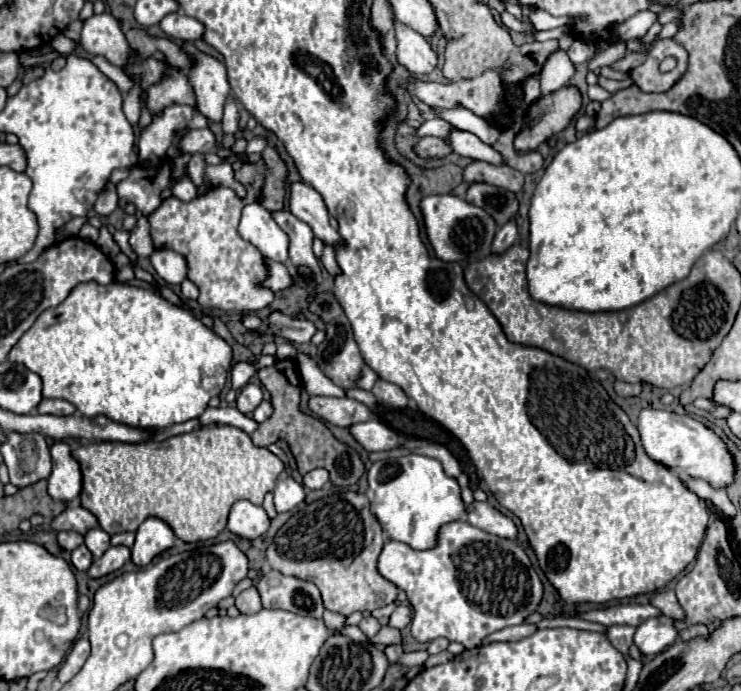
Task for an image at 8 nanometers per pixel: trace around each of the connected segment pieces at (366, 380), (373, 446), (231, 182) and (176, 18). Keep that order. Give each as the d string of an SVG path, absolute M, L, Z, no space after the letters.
M362 367L362 375L360 375L360 379L356 381L358 389L366 389L366 391L370 391L372 385L374 385L374 381L376 381L376 377L378 377L378 375L376 375L370 367Z
M368 419L362 423L354 423L348 427L352 437L366 449L366 451L388 451L400 443L400 437L376 419Z
M220 163L220 165L208 165L206 167L206 175L204 175L212 185L222 185L222 187L232 187L240 197L246 195L246 187L236 181L234 171L230 167L230 163Z
M182 11L166 15L160 21L160 29L166 35L170 35L174 39L180 39L180 41L198 41L198 39L204 37L204 25L198 19L186 15Z

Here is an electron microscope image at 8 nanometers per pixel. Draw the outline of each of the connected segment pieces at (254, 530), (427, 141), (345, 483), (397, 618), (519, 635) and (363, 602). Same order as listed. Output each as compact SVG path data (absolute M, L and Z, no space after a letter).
M236 501L230 509L226 529L238 535L240 539L252 541L262 533L266 533L268 525L270 525L270 519L262 507L252 505L250 501Z
M424 137L416 147L416 153L422 157L444 157L450 151L452 149L446 145L446 141L442 141L438 137Z
M278 361L272 367L260 369L258 373L260 383L264 385L264 389L270 393L270 401L274 405L274 413L268 421L264 421L258 431L252 435L252 441L258 447L268 447L272 443L276 443L278 439L286 441L296 457L298 463L298 471L304 475L310 469L316 467L324 467L330 473L330 483L336 487L350 487L356 485L358 479L364 473L364 463L362 459L356 455L354 449L346 447L344 443L340 443L332 431L316 417L304 415L298 405L300 405L300 377L298 371L294 367L292 361Z
M398 605L398 607L394 609L394 613L390 615L388 625L390 625L390 627L396 627L396 629L404 629L406 625L410 625L410 621L412 621L412 611L410 611L410 607Z
M516 625L516 627L506 627L502 631L496 631L492 635L488 635L484 639L484 643L492 643L492 641L518 641L518 639L524 639L526 635L530 635L536 627L534 625Z
M340 491L296 511L278 529L266 551L266 559L272 569L284 575L312 581L320 589L326 609L350 615L354 611L374 611L392 603L398 595L396 585L384 579L376 569L382 545L384 531L370 511L368 497Z

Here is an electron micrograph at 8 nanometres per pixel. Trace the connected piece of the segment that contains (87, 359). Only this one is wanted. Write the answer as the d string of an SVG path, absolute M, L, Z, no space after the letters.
M80 283L74 287L74 291L56 307L46 309L36 321L34 325L20 337L20 341L10 349L8 353L8 361L10 363L22 363L26 365L30 371L34 371L36 375L42 377L44 389L42 395L46 399L64 399L70 401L82 415L86 417L94 417L94 415L106 415L112 421L124 423L124 425L132 425L132 427L140 427L140 429L166 429L168 425L174 423L182 423L188 421L192 417L200 417L204 413L204 409L208 407L208 401L212 397L216 397L222 387L224 387L224 379L228 377L230 365L232 365L232 349L230 345L218 337L212 329L208 329L202 321L198 321L196 317L192 317L188 311L184 311L182 307L172 305L170 301L166 301L164 297L160 297L156 291L152 289L144 289L144 287L134 287L134 285L126 285L126 283L110 283L110 285L98 285L98 283Z

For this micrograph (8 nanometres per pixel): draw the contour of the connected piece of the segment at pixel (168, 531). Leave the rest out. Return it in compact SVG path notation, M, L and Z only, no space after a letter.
M148 517L136 531L134 565L138 567L150 565L154 557L174 547L174 541L176 541L176 535L166 521L158 517Z

